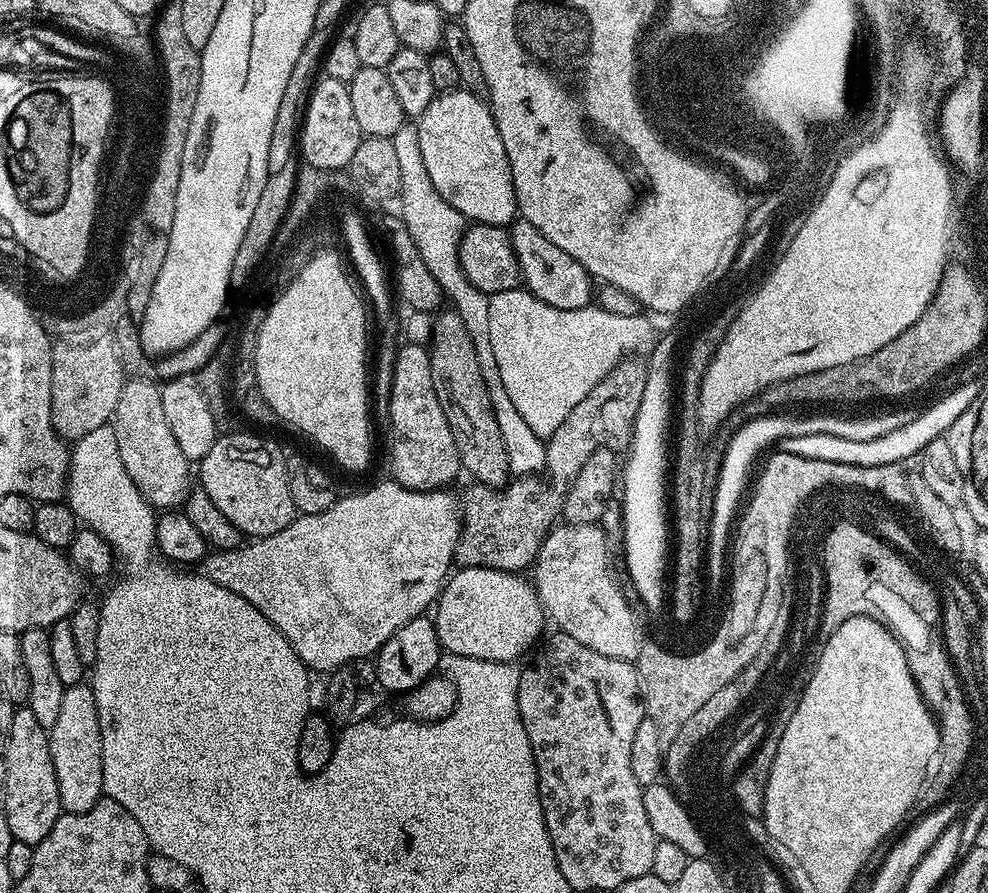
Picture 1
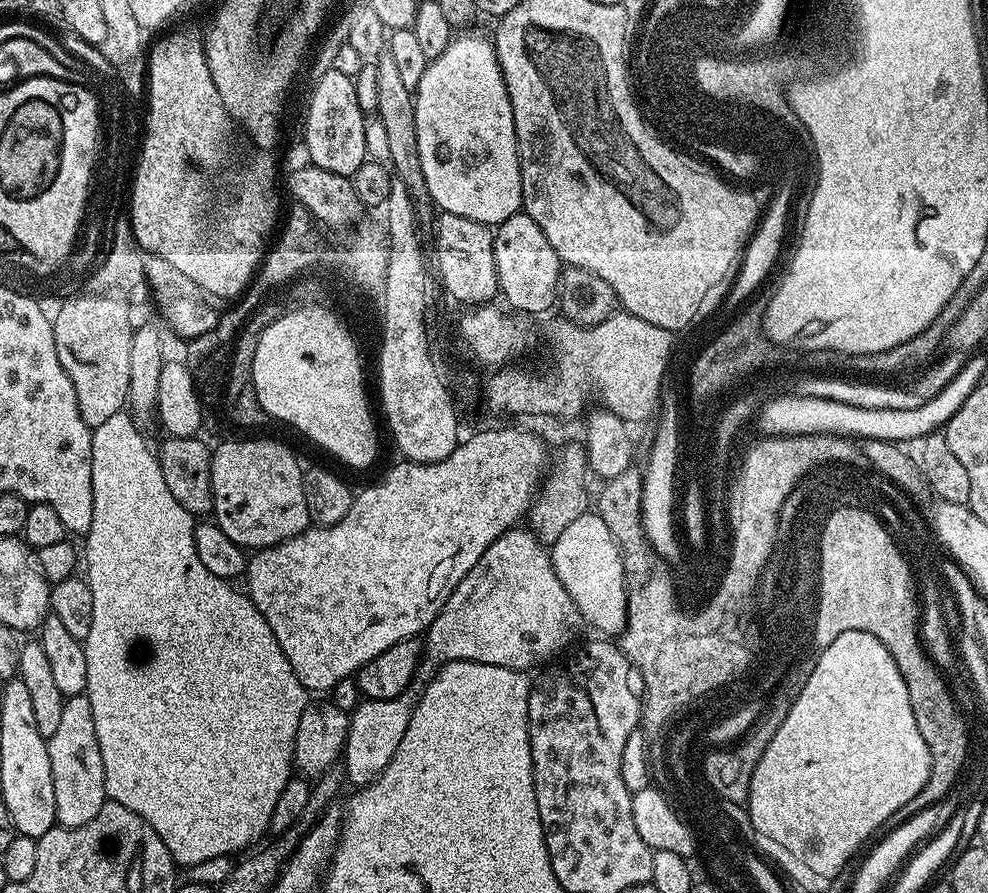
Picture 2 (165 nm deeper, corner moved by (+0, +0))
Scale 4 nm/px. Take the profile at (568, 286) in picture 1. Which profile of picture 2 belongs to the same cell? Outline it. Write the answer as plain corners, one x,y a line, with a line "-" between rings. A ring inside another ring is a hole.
524,211
515,212
506,222
495,225
494,270
498,270
499,295
509,309
520,314
544,312
557,303
562,261
554,254
554,246
546,242
546,234

